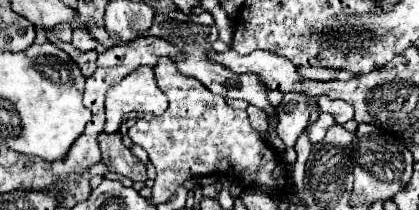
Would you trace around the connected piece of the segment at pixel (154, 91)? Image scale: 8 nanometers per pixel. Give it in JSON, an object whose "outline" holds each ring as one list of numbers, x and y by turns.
{"outline":[[140,66,106,92,104,132,116,132,126,112,136,110,136,112,162,114,166,106,168,100,154,82,152,66]]}

